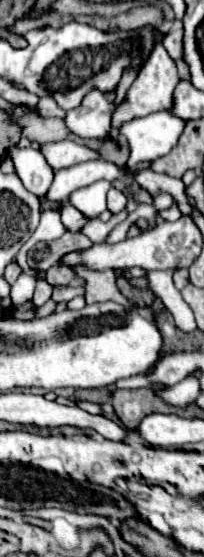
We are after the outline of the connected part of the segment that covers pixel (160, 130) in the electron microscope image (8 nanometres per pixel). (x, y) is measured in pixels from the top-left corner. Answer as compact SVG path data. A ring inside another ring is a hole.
M168 111L150 113L148 117L124 123L118 131L130 145L128 169L140 161L154 161L158 157L164 157L176 145L182 129L184 121L170 115Z

